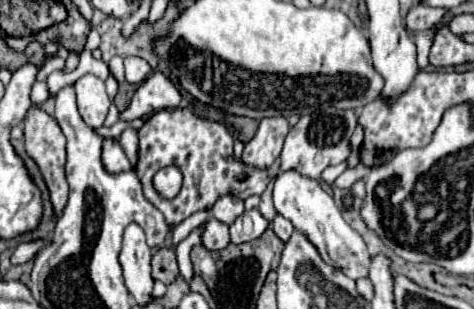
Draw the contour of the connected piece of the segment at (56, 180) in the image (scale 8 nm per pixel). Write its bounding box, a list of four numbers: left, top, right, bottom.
[24,107,68,217]

